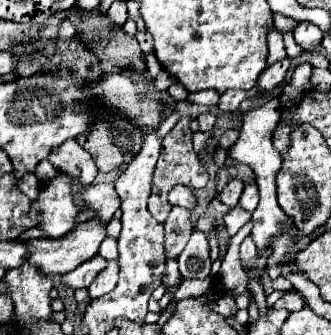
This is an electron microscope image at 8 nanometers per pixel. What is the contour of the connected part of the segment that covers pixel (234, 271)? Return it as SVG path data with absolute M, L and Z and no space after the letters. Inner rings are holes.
M247 222L247 224L229 240L229 250L227 250L227 254L223 256L223 264L221 264L219 276L221 276L225 288L227 288L227 292L229 292L231 296L237 296L237 294L241 294L241 292L247 290L247 276L245 276L245 270L243 270L243 264L241 264L239 249L241 242L251 233L252 227L252 222Z

